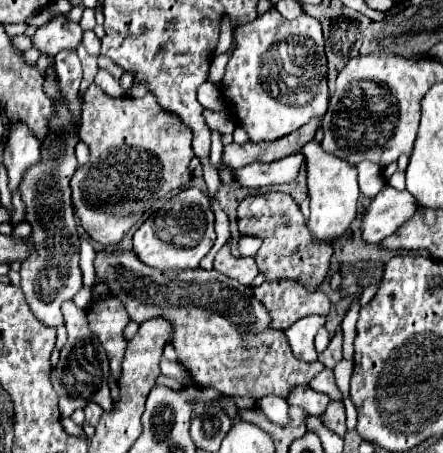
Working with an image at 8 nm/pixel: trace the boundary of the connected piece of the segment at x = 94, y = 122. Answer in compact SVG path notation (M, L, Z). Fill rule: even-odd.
M91 83L83 95L83 123L79 131L79 139L89 145L89 161L77 167L71 179L73 191L73 207L81 219L87 235L103 245L119 243L135 225L145 221L153 213L153 205L173 191L183 191L191 185L193 173L189 169L195 159L195 151L191 147L193 133L179 121L179 117L171 117L171 113L163 113L159 109L156 97L148 93L143 98L107 97L101 89Z

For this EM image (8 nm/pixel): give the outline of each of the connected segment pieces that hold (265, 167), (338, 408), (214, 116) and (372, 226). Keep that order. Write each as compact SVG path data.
M303 153L287 155L273 163L251 163L243 169L235 171L235 179L243 187L267 187L277 183L291 183L297 179L301 167L305 167Z
M331 401L325 413L319 417L321 423L337 435L345 435L345 407L341 401Z
M205 109L203 111L203 117L205 117L205 121L207 121L207 127L209 129L215 129L215 131L219 131L221 135L231 135L233 133L233 129L235 129L235 123L227 117L227 113L213 113L213 111L209 111L209 109Z
M385 185L365 211L361 225L363 239L369 243L379 243L383 237L391 237L391 233L397 233L403 221L411 219L417 209L419 205L411 193Z

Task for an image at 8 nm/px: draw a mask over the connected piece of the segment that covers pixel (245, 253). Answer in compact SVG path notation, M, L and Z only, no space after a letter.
M241 235L237 247L239 247L241 257L255 257L261 247L261 239L255 235Z

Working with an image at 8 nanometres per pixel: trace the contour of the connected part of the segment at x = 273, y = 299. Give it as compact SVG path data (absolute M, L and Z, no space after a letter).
M265 281L253 289L253 295L271 311L275 327L289 327L309 313L323 317L329 313L329 297L325 293L305 291L295 281Z

